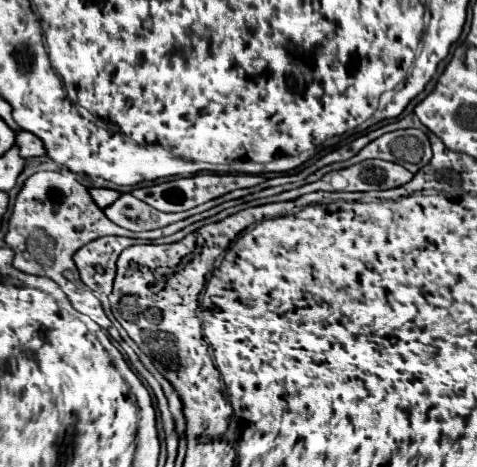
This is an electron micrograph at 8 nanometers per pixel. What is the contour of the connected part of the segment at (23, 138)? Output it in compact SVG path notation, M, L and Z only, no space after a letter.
M20 132L16 136L16 144L20 146L20 156L22 158L32 158L32 156L46 154L46 146L42 146L42 140L34 138L34 134L30 134L30 132Z

